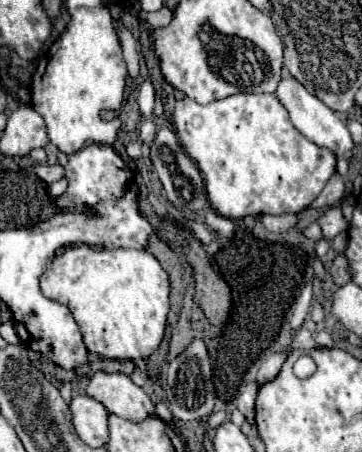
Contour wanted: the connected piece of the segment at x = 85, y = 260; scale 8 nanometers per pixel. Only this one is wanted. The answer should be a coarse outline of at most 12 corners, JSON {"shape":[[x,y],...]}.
{"shape":[[65,248],[41,276],[91,354],[149,358],[169,276],[147,250]]}

